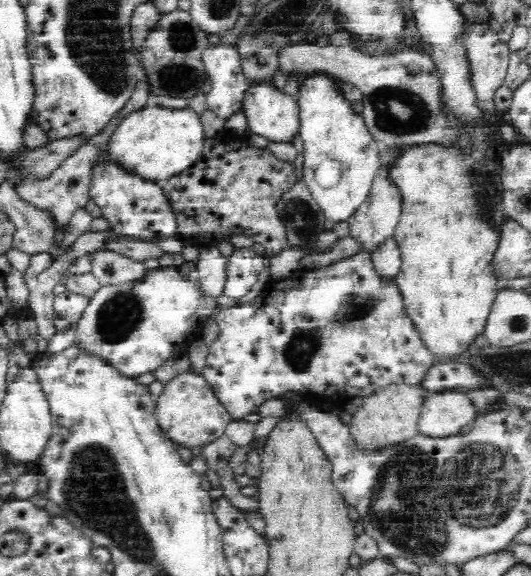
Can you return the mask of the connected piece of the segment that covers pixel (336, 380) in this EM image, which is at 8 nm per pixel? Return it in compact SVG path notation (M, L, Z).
M362 248L358 253L336 261L328 266L313 269L297 269L288 277L281 279L270 279L264 286L260 295L251 302L240 303L230 306L217 313L215 317L218 324L218 337L208 345L208 356L206 365L204 365L203 375L215 391L216 397L223 403L225 409L232 414L233 419L239 419L241 415L248 412L258 413L260 406L271 399L286 398L289 394L305 398L307 394L310 398L315 395L324 395L324 397L334 397L338 395L350 395L350 397L369 397L380 386L392 382L404 382L406 384L420 385L424 382L434 365L432 356L424 348L422 340L418 338L412 320L405 312L400 288L393 278L387 279L380 277L374 268L372 262L372 252Z

